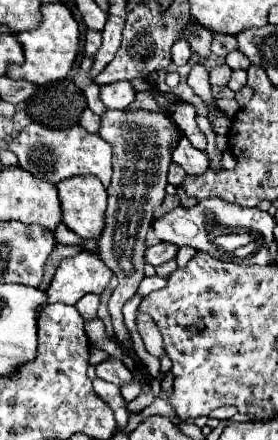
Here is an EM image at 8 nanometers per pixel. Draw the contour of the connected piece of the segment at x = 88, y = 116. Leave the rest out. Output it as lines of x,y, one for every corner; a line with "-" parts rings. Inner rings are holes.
89,108
81,114
81,120
79,120
79,124
81,124
87,132
97,132
97,130
99,130
99,122
101,122
101,118
99,118
95,112
91,112

